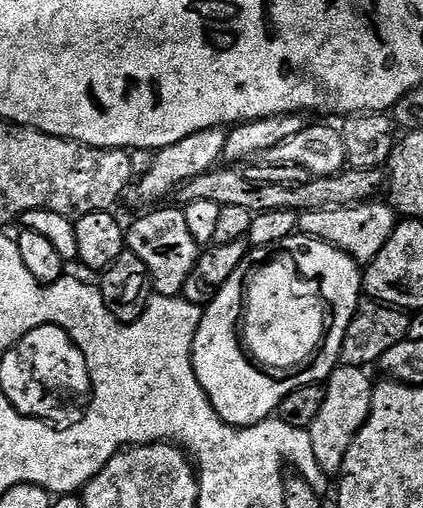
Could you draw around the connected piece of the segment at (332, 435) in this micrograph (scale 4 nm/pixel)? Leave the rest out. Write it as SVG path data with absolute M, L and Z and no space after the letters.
M337 367L328 377L324 388L322 410L314 418L311 428L307 429L306 440L312 443L312 456L324 472L339 473L344 467L344 459L350 450L352 440L368 421L372 409L373 381L368 381L369 373L362 368Z

